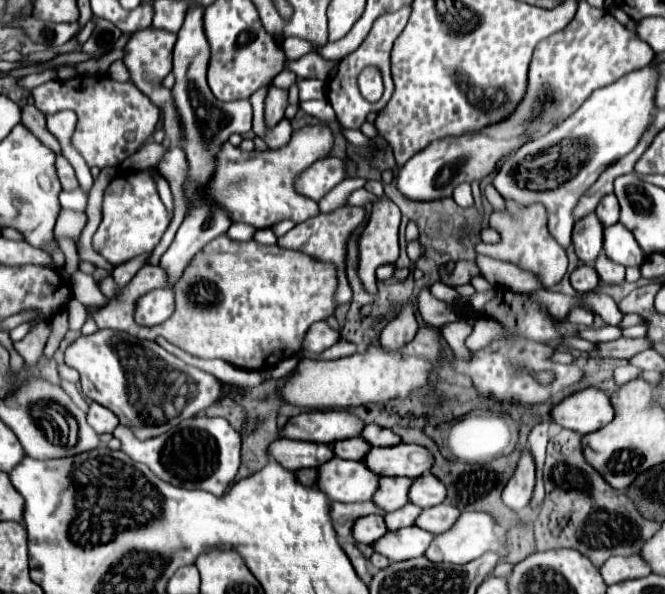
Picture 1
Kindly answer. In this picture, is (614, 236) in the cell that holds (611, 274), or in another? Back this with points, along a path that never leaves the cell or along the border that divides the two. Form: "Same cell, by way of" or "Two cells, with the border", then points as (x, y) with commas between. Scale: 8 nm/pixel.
Two cells, with the border (602, 252), (605, 252), (606, 256), (609, 257), (611, 261), (614, 261), (619, 265), (623, 265), (623, 267), (626, 268)

